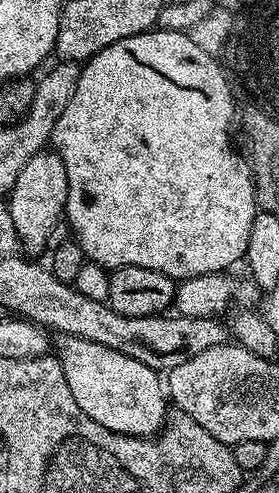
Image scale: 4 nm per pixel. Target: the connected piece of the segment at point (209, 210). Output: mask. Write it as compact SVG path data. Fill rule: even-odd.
M152 29L142 31L139 35L133 37L125 37L121 41L117 41L113 45L109 45L105 49L101 49L91 59L86 60L82 64L79 72L79 80L75 83L73 93L69 97L69 105L65 105L65 113L61 113L61 117L57 117L57 125L51 134L50 146L56 155L61 157L61 161L65 165L65 173L67 174L67 210L65 212L65 222L71 229L75 242L81 245L84 256L92 263L99 263L102 267L114 269L117 267L140 267L141 269L153 269L157 273L165 273L170 279L182 281L192 279L198 275L214 275L216 273L226 272L227 267L231 267L235 262L242 260L247 254L247 246L249 245L249 229L253 229L253 217L257 214L257 204L255 202L255 179L251 175L251 164L246 158L243 159L237 152L231 148L231 118L235 115L236 100L230 91L230 85L226 83L225 70L221 66L220 60L216 56L210 55L203 49L199 49L197 45L189 41L185 35L177 35L174 31L165 31L162 29Z

